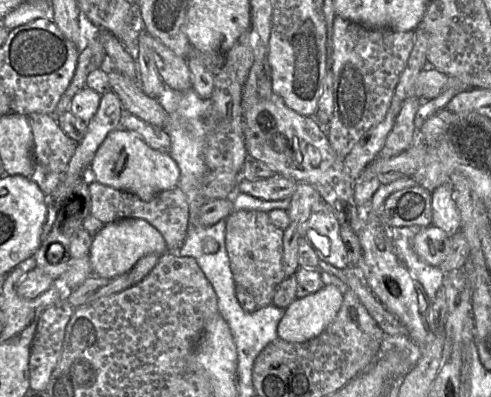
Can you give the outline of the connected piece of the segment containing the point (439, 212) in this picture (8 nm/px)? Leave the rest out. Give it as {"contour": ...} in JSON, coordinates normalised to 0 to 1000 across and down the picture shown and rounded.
{"contour":[[[916,461],[886,474],[880,486],[880,564],[916,597],[937,579],[939,549]]]}

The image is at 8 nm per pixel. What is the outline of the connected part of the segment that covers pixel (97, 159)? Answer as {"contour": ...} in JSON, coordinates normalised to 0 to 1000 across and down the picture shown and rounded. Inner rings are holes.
{"contour":[[[246,317],[226,330],[198,375],[181,421],[181,453],[308,506],[330,481],[365,471],[367,428],[346,383],[308,373],[281,338]]]}

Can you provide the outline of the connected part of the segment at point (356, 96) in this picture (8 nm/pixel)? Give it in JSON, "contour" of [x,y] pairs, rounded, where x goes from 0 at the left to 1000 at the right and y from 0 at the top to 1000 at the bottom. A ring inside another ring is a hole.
{"contour":[[[682,38],[674,98],[678,285],[666,343],[695,401],[701,403],[721,365],[786,290],[845,98],[841,76],[752,73]]]}

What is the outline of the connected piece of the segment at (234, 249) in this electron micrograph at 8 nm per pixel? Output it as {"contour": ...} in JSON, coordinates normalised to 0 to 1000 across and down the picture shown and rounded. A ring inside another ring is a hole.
{"contour":[[[475,531],[460,549],[460,627],[481,718],[517,751],[527,778],[554,768],[564,723],[582,700],[574,662],[576,579],[556,564],[542,534]]]}

